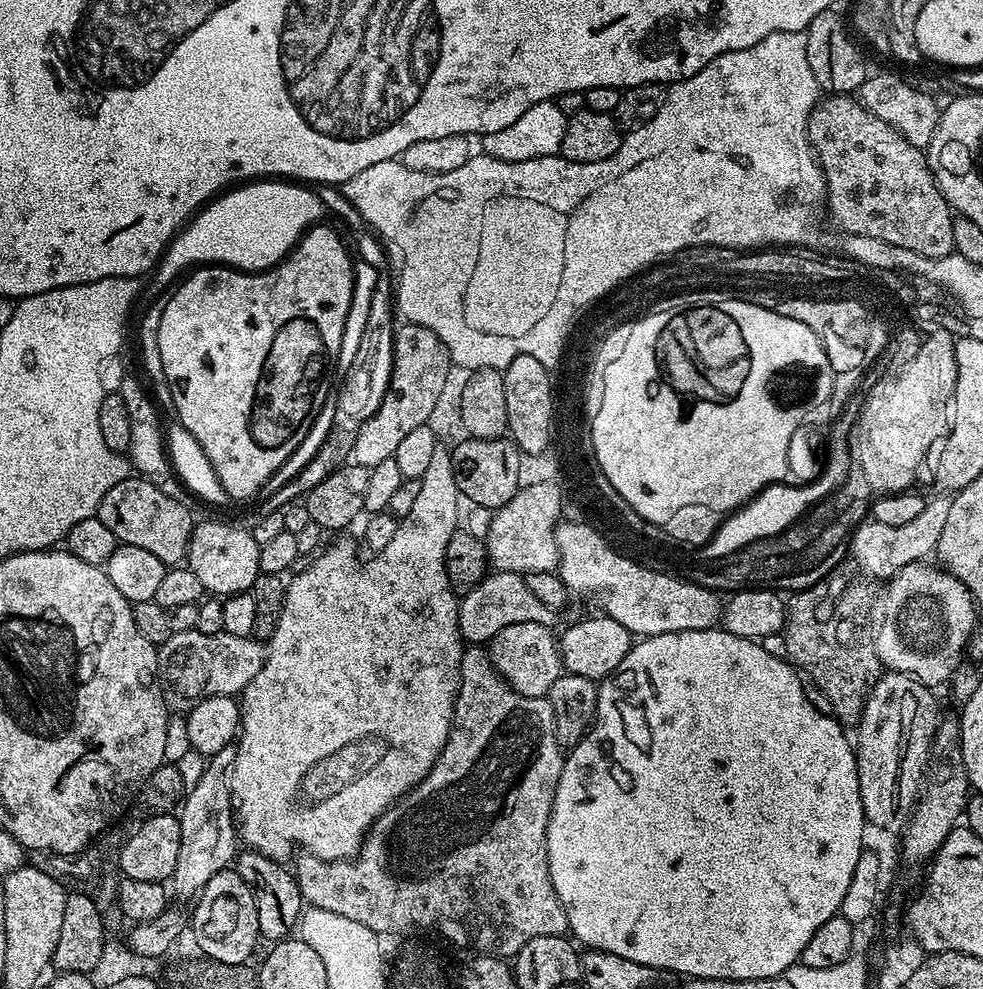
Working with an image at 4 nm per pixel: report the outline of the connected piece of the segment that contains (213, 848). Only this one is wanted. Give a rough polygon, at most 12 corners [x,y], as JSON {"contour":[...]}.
{"contour":[[216,762],[178,809],[170,881],[191,901],[238,855],[238,828]]}

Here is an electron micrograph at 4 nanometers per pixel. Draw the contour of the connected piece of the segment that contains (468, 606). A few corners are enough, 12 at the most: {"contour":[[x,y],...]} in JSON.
{"contour":[[493,571],[458,600],[460,637],[487,645],[518,622],[557,613],[518,572]]}

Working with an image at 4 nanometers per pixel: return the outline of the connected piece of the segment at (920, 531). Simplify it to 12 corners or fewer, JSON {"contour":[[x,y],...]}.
{"contour":[[936,494],[906,526],[868,518],[850,537],[850,556],[887,581],[927,561],[950,514]]}

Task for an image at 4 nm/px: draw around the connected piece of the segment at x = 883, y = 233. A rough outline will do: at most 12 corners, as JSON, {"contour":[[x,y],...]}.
{"contour":[[828,94],[808,119],[841,233],[931,260],[954,213],[925,149]]}

